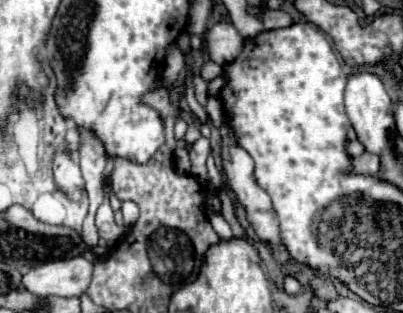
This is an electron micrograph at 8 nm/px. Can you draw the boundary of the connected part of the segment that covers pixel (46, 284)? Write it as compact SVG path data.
M84 253L70 259L58 259L50 261L48 265L38 265L36 269L30 269L24 273L22 283L24 287L34 293L34 295L60 295L60 297L80 297L88 291L92 273L94 273L94 263L97 261L97 255L94 259L84 259Z

